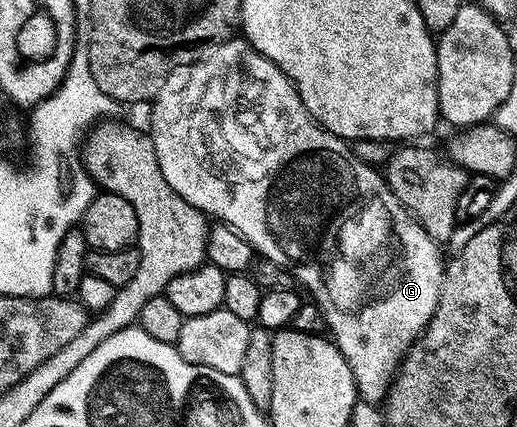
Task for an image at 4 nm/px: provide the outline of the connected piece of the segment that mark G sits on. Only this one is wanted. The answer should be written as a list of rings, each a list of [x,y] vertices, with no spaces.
[[[223,39],[212,44],[211,49],[191,69],[184,85],[176,89],[165,87],[155,98],[151,109],[151,126],[149,132],[153,139],[153,147],[157,151],[157,163],[161,167],[161,175],[165,175],[165,183],[185,199],[193,207],[197,207],[208,218],[216,222],[231,225],[245,238],[260,258],[272,260],[295,277],[295,284],[311,292],[310,300],[323,312],[330,340],[334,341],[341,355],[349,363],[349,371],[353,371],[355,391],[360,402],[382,402],[387,396],[395,374],[399,372],[399,362],[402,361],[411,344],[423,336],[423,328],[431,322],[433,311],[437,307],[439,288],[445,268],[445,257],[439,254],[440,246],[425,232],[418,221],[393,195],[387,185],[387,178],[378,168],[361,163],[357,155],[353,155],[350,144],[342,137],[333,135],[324,129],[311,112],[305,107],[301,95],[295,89],[295,82],[277,67],[265,55],[261,55],[245,39]]]

